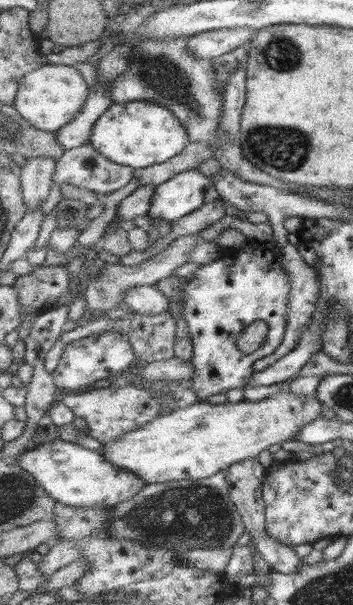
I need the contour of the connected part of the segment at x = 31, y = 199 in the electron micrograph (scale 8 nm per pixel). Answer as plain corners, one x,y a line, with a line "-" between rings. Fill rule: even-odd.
49,156
41,158
28,158
27,166
19,175
22,187
24,202
27,208
42,206
51,192
53,176
56,172
56,162

